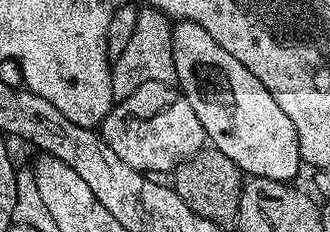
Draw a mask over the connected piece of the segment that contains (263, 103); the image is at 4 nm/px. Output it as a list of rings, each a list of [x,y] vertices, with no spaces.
[[[178,26],[173,34],[176,84],[188,98],[188,106],[196,110],[207,141],[226,154],[247,177],[293,181],[293,176],[304,168],[296,126],[280,110],[276,98],[268,94],[264,82],[244,62],[232,58],[208,30]]]

